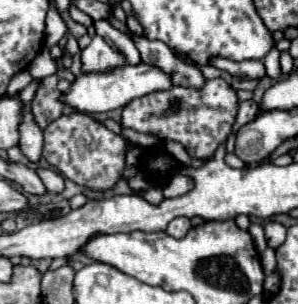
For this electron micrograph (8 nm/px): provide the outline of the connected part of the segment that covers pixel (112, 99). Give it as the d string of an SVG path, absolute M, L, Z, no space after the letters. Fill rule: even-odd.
M139 63L139 65L125 65L123 69L115 69L115 73L79 75L75 79L75 83L71 85L71 91L63 95L63 101L81 113L103 113L103 111L123 107L129 101L133 101L135 97L143 97L147 93L171 89L171 87L173 87L171 73L165 73L163 69L159 69L155 65Z

